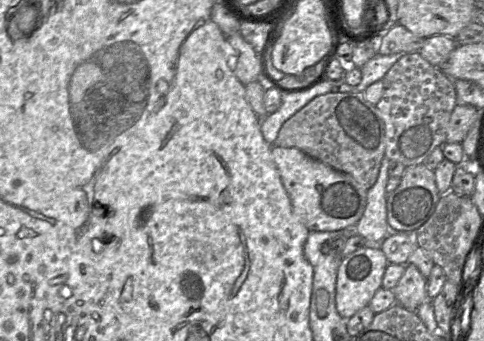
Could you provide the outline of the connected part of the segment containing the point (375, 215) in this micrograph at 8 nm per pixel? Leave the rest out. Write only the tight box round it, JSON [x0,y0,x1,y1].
[354,157,390,242]

